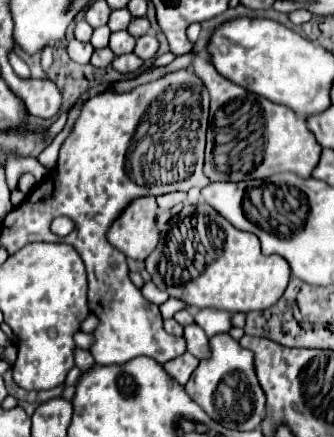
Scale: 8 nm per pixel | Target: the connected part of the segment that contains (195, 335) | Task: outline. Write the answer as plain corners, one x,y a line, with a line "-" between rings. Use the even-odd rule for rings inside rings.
198,324
184,326
184,338
186,338
186,348
190,354
194,354
200,360
208,358
208,354
210,354
208,336
204,334
204,330

